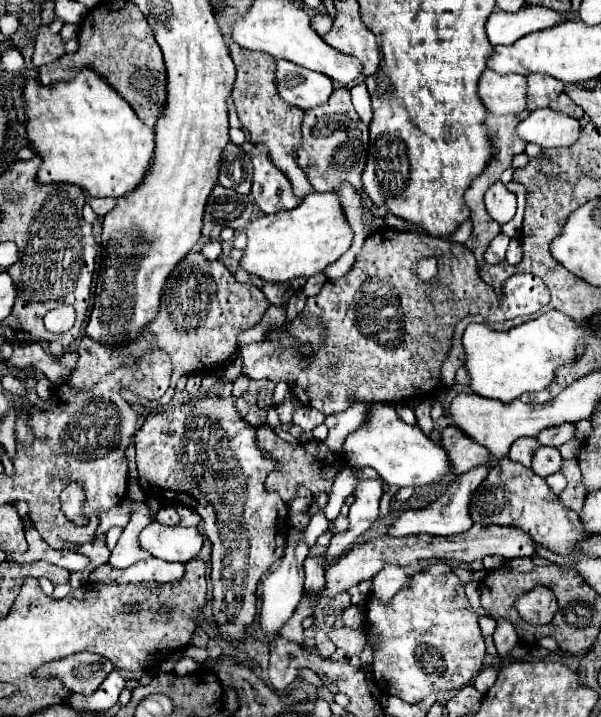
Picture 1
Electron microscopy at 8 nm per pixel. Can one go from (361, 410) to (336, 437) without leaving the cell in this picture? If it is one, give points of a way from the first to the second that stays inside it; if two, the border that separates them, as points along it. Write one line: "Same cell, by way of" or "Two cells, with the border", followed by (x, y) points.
Same cell, by way of (346, 422)

